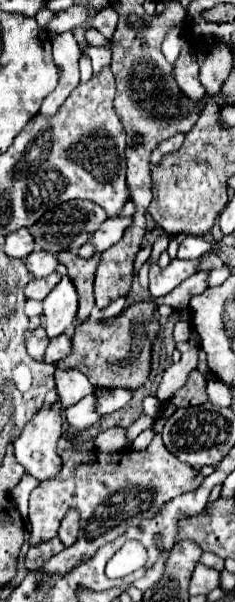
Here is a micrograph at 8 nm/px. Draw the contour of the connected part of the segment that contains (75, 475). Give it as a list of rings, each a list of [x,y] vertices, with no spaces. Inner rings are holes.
[[[159,433],[143,451],[105,453],[99,451],[99,447],[73,447],[57,449],[57,453],[61,453],[63,457],[61,471],[53,479],[41,481],[39,487],[31,491],[29,521],[33,529],[27,543],[37,545],[55,537],[67,509],[77,509],[81,513],[81,531],[71,547],[39,567],[39,571],[47,577],[69,573],[73,567],[77,567],[77,563],[83,563],[85,559],[89,559],[89,555],[95,555],[97,547],[103,547],[105,543],[121,537],[127,527],[137,527],[143,519],[155,517],[165,503],[169,503],[177,495],[197,489],[205,479],[195,467],[189,467],[175,455],[171,455],[163,445]]]

